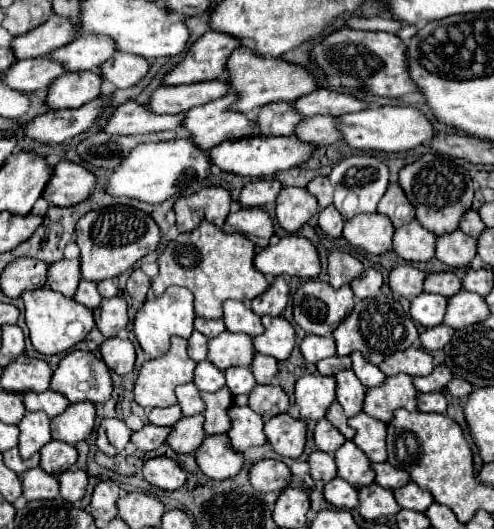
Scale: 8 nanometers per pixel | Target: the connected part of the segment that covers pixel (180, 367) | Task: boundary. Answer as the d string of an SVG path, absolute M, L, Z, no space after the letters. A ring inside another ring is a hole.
M174 336L168 354L164 354L162 358L154 358L154 360L144 362L144 366L142 366L140 374L138 374L136 386L134 386L136 402L138 402L142 408L156 408L156 406L162 406L162 408L164 408L164 406L172 406L172 404L176 404L174 388L180 386L180 384L188 384L188 382L194 380L194 368L196 368L196 362L188 356L186 348L188 348L186 340Z

